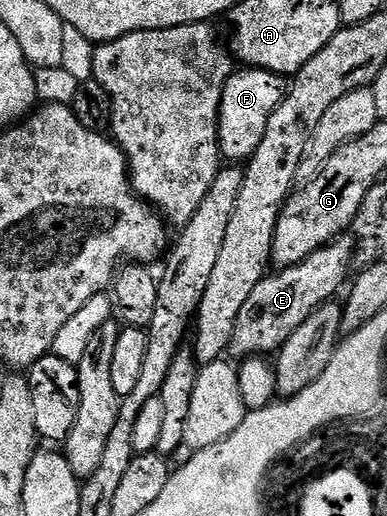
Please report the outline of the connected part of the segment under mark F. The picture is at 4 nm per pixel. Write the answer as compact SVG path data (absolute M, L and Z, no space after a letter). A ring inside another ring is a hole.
M242 68L242 71L231 73L222 86L222 94L218 99L218 136L216 150L223 159L230 162L245 163L254 155L267 120L284 97L284 82L277 74L269 74L266 70Z

